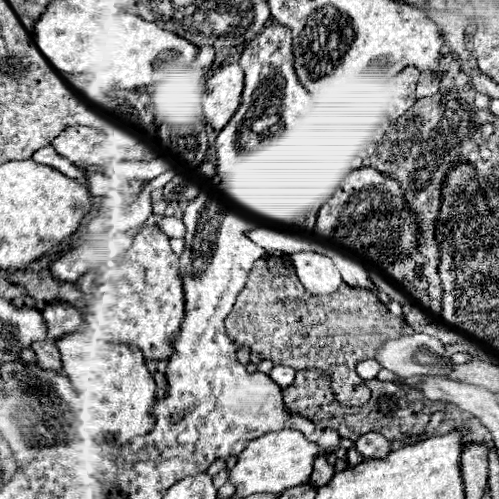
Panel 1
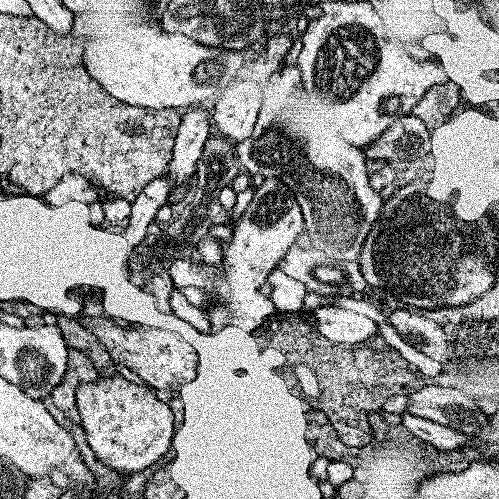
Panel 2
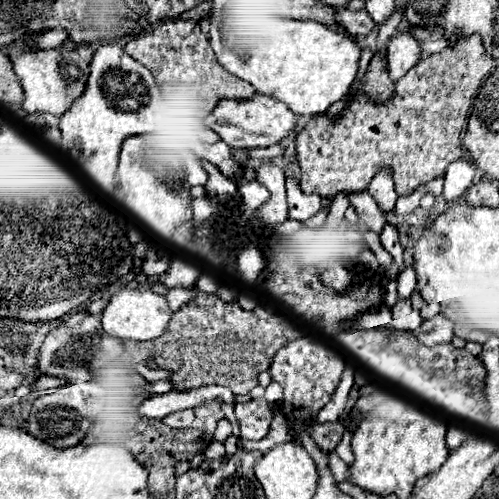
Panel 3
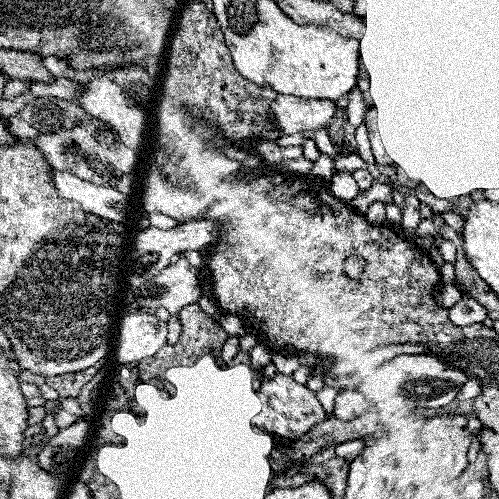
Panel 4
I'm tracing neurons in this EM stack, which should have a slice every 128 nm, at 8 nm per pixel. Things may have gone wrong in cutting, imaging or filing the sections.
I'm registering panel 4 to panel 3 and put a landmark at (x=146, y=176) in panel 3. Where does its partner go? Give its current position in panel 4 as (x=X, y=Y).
(x=176, y=196)

